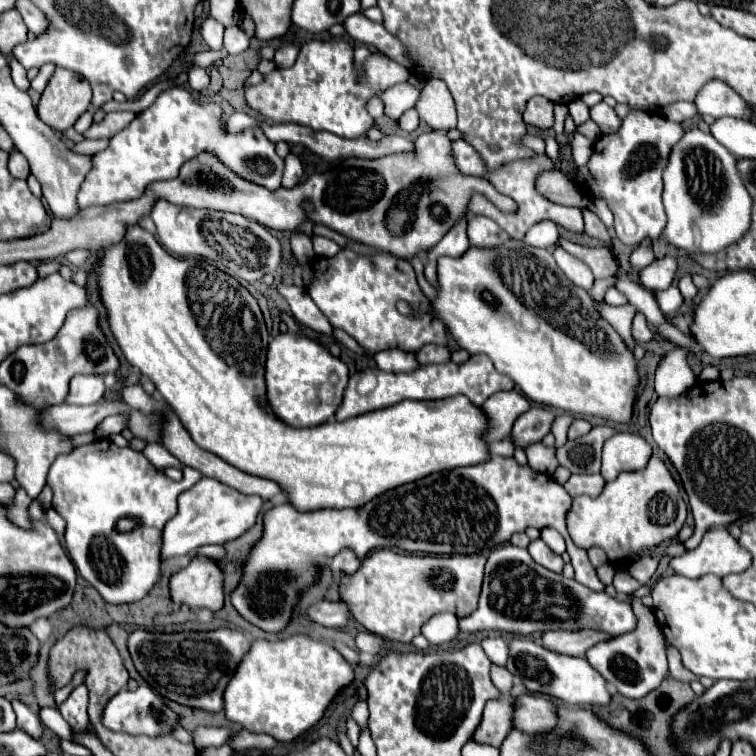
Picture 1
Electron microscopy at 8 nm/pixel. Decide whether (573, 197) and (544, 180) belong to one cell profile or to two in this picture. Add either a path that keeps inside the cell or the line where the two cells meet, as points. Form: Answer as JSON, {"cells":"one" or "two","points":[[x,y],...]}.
{"cells":"one","points":[[559,186]]}

